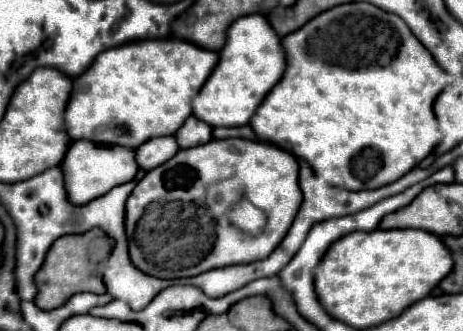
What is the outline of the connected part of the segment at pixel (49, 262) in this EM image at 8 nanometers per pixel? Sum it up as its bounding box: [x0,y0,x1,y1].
[36,228,106,310]

